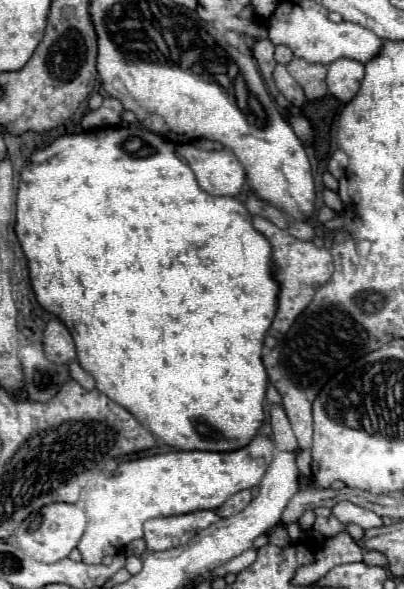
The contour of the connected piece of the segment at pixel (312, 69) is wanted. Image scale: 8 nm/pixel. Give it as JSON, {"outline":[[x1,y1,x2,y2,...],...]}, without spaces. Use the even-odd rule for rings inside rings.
{"outline":[[293,59,287,65,287,71,303,87,305,97,309,101,321,99,327,93,327,83,325,83,327,67,325,65,313,65,313,63,307,63,305,59]]}

